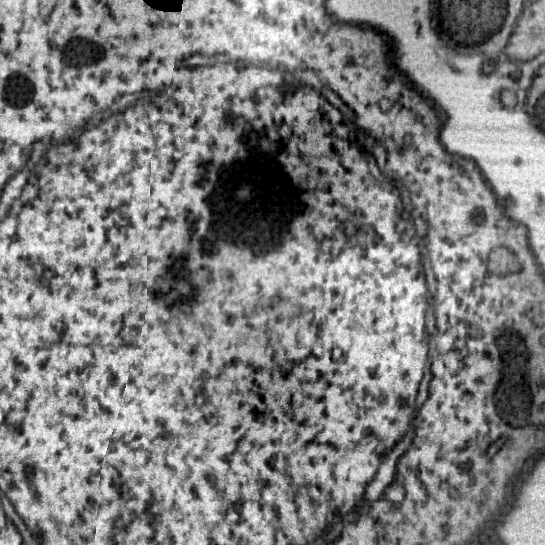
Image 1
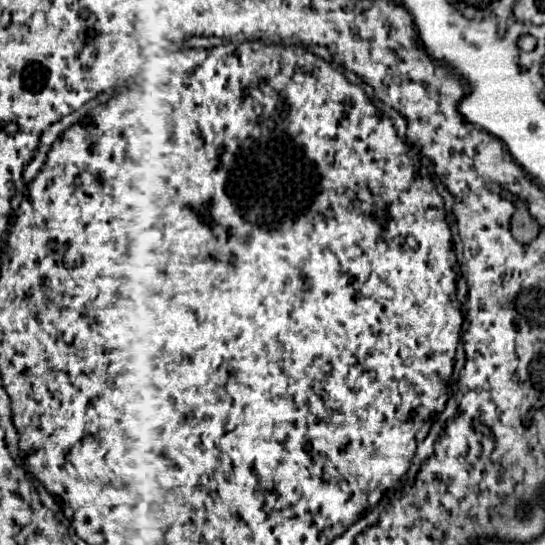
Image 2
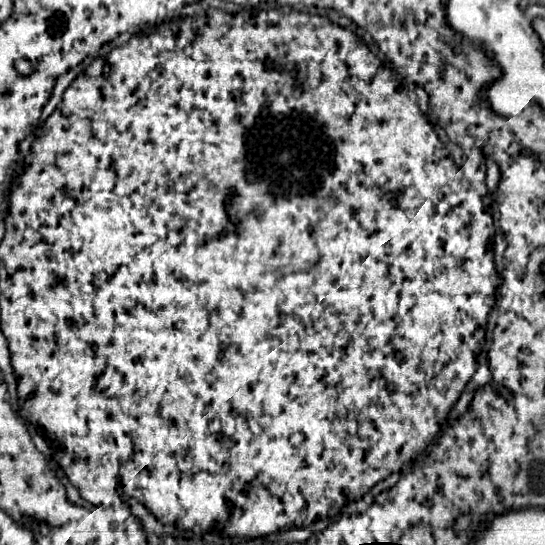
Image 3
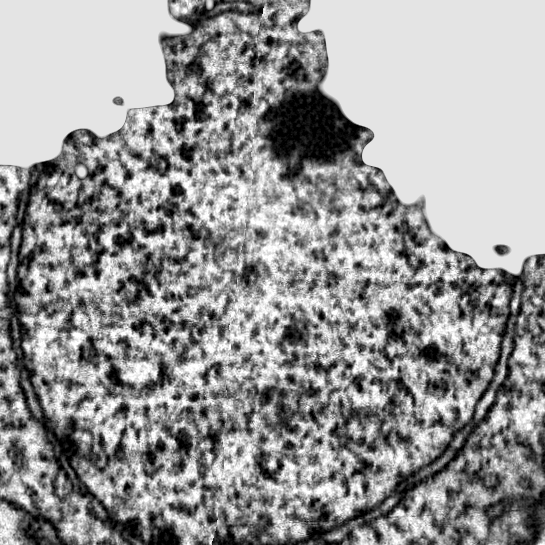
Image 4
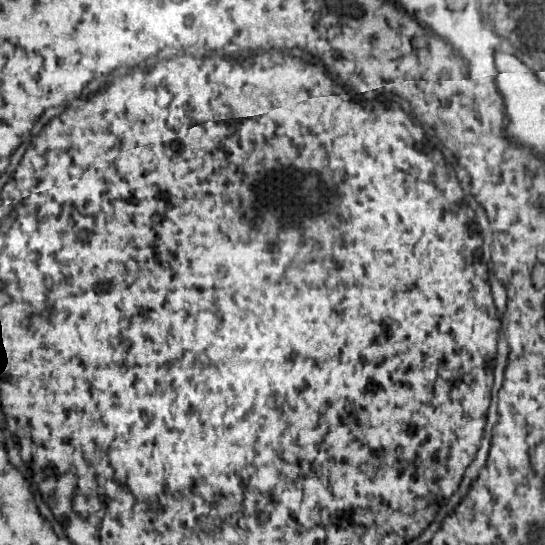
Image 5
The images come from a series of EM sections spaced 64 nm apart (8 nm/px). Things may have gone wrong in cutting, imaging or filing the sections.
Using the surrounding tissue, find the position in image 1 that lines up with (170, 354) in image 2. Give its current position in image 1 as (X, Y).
(144, 366)

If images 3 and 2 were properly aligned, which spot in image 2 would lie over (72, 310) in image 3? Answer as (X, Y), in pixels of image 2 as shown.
(66, 363)

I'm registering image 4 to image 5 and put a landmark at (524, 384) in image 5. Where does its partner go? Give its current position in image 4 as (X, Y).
(544, 316)

